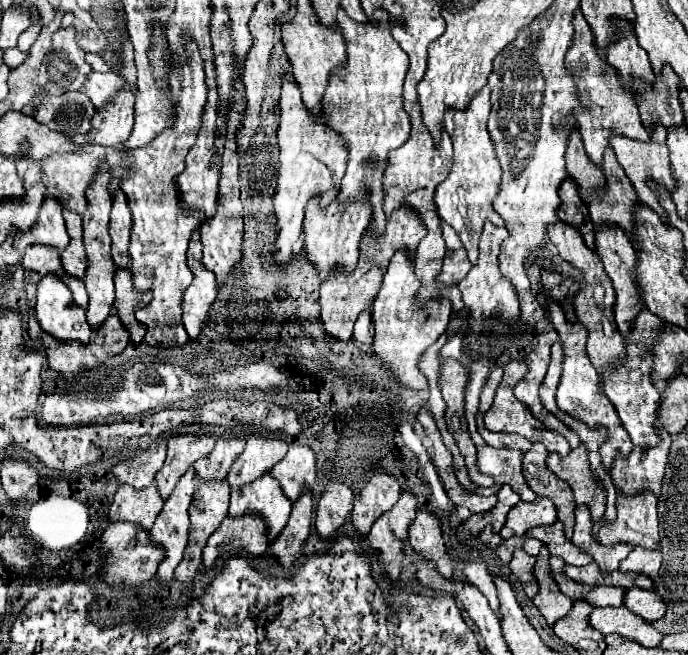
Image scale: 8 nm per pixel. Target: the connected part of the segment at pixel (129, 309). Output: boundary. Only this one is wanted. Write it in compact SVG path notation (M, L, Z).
M116 268L114 284L116 284L114 308L118 312L118 318L128 328L130 342L140 344L144 340L146 328L136 320L134 314L136 314L136 308L144 308L144 304L148 304L148 292L136 292L132 284L132 272L128 272L126 268Z

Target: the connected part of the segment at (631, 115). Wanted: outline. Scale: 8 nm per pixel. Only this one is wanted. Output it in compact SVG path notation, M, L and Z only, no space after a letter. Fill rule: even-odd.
M576 10L572 24L574 24L574 42L572 42L570 50L566 52L564 66L570 70L570 76L576 84L580 102L588 108L586 112L576 112L576 122L578 122L578 130L582 134L586 154L596 166L602 166L604 148L608 146L608 138L614 132L620 132L620 134L636 138L636 140L648 140L648 132L640 120L638 106L634 102L632 92L628 90L628 86L620 84L620 74L616 74L616 68L610 68L608 62L596 52L596 46L594 46L596 40L594 40L592 30L588 28L588 22L584 20L584 14L580 10Z

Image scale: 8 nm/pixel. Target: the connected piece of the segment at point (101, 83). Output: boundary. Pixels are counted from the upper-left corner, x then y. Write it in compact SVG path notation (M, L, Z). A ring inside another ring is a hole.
M92 70L88 74L83 91L92 100L92 104L96 108L102 108L108 102L108 98L122 88L122 84L124 84L124 80L120 80L114 72L102 74L102 72L94 72ZM88 92L94 92L94 94L88 94Z

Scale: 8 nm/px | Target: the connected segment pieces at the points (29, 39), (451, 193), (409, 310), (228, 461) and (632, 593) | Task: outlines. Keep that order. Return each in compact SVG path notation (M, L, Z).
M38 18L38 20L28 28L28 30L24 30L24 32L22 32L22 36L20 36L20 40L18 40L18 48L20 48L22 52L28 52L28 50L32 48L34 40L38 38L40 28L42 28L42 22L40 22L40 18Z
M488 86L476 92L476 96L472 98L472 104L464 112L444 114L444 126L454 146L454 162L452 162L448 178L436 188L438 214L444 222L448 222L458 232L472 264L478 260L478 238L482 234L484 222L490 220L496 226L504 226L504 220L492 208L492 200L496 198L500 190L502 170L500 170L500 164L498 164L498 158L492 146L490 134L486 130L488 114L490 114L490 88Z
M400 248L384 274L382 288L372 302L372 320L374 320L374 352L392 366L392 372L398 380L414 390L426 394L428 380L420 372L420 358L428 346L432 346L440 334L446 332L452 304L448 300L432 300L428 308L416 304L416 292L420 290L420 280L414 274L414 260L406 248Z
M218 438L214 450L208 456L196 460L194 464L196 476L202 482L224 480L236 456L240 454L240 450L244 450L244 444L246 444L244 438Z
M630 588L626 592L624 606L628 606L634 614L642 616L648 622L660 620L668 608L662 596L658 596L654 590L644 590L644 588Z

